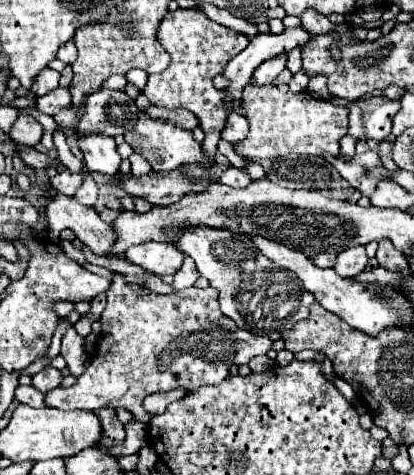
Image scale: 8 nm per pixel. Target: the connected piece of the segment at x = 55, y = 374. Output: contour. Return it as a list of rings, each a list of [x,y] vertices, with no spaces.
[[[47,365],[43,371],[39,371],[39,373],[33,377],[33,387],[39,389],[41,393],[47,393],[47,391],[59,387],[61,381],[63,381],[61,371],[59,371],[59,369],[53,369],[53,367]]]

